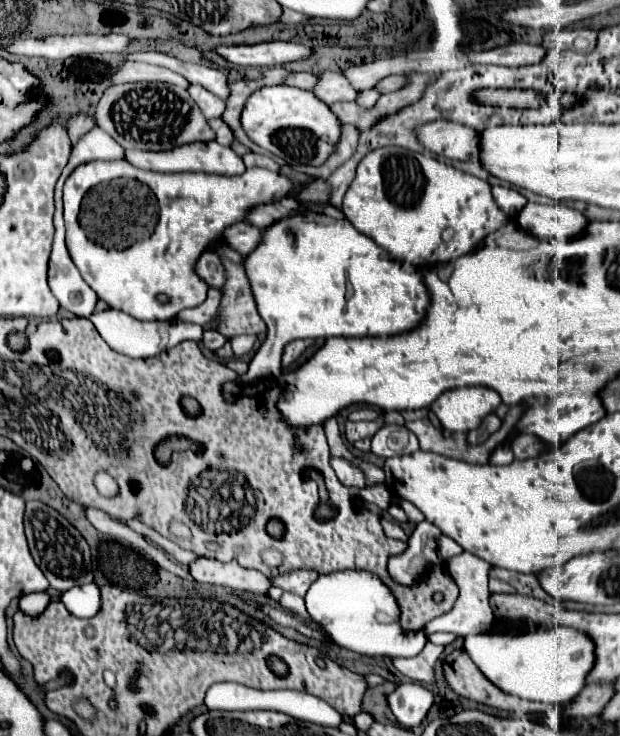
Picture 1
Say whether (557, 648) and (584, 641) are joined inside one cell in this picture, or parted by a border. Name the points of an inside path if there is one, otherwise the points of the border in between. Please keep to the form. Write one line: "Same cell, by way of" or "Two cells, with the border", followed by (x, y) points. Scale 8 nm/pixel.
Same cell, by way of (571, 648)

